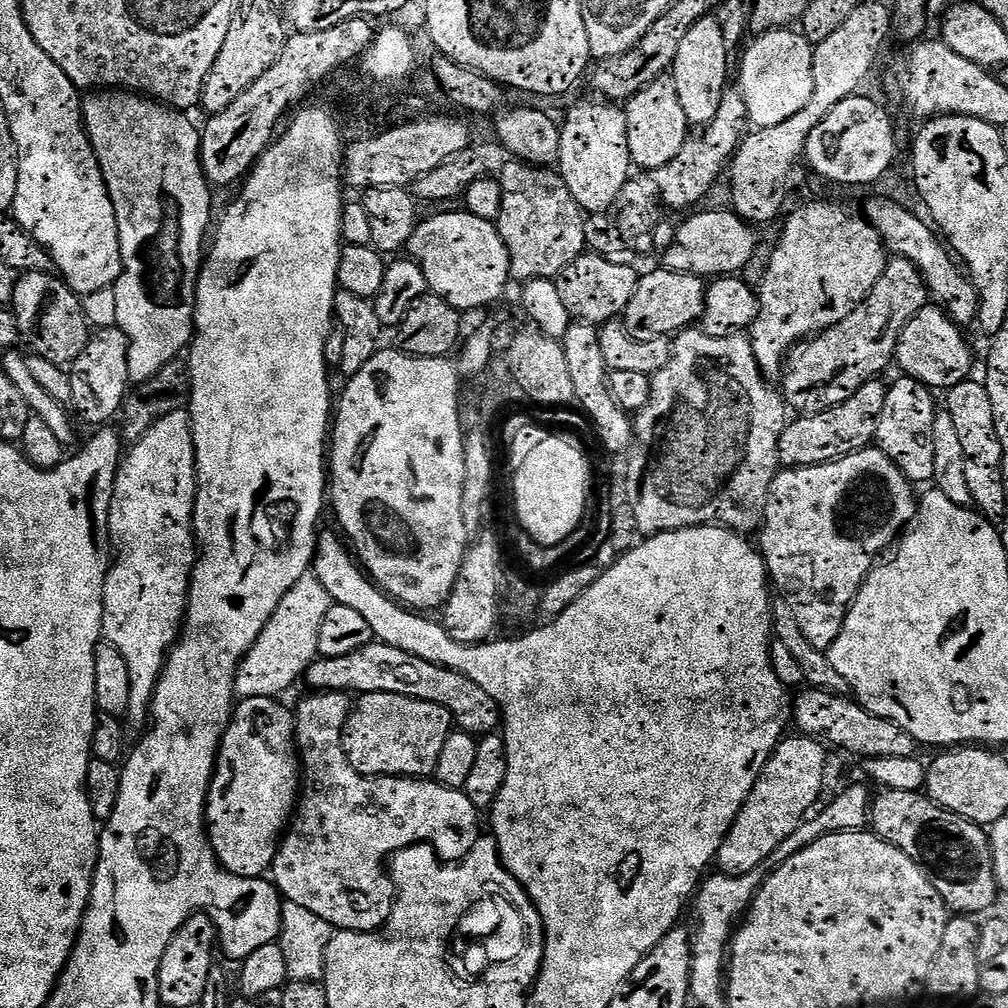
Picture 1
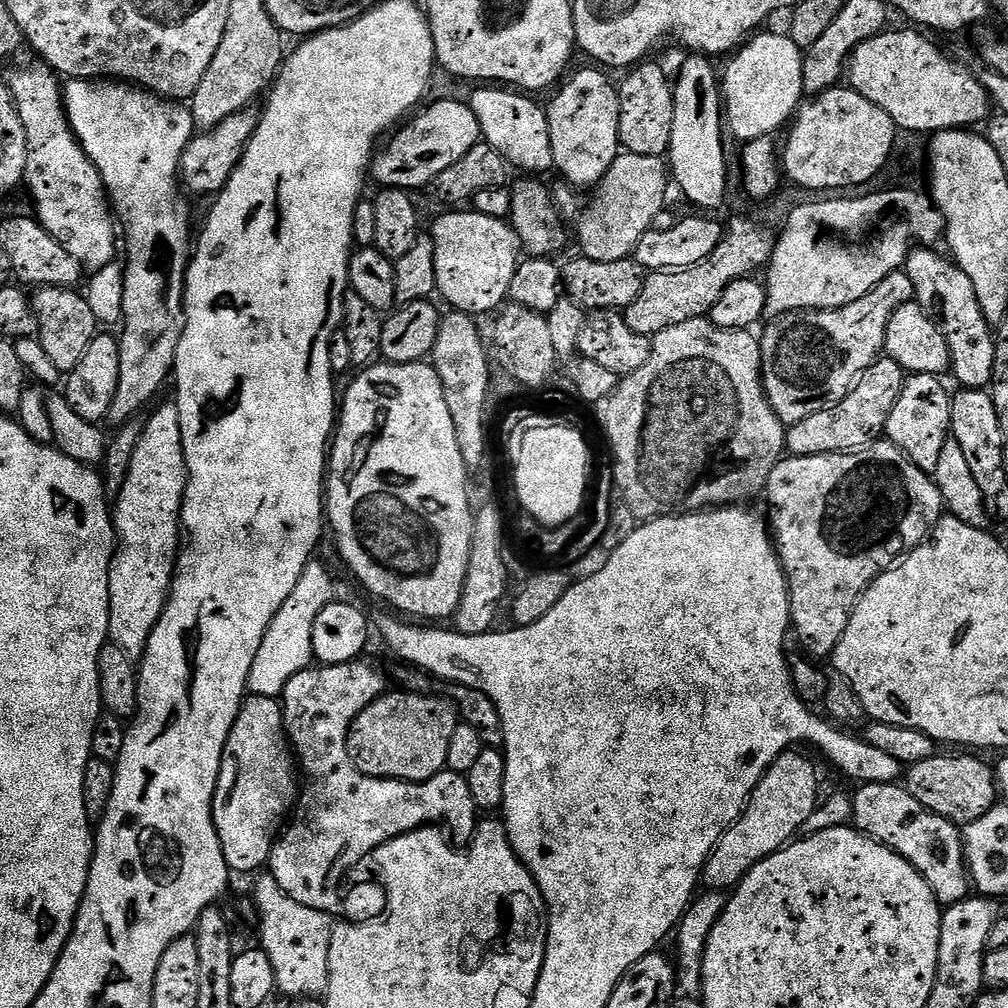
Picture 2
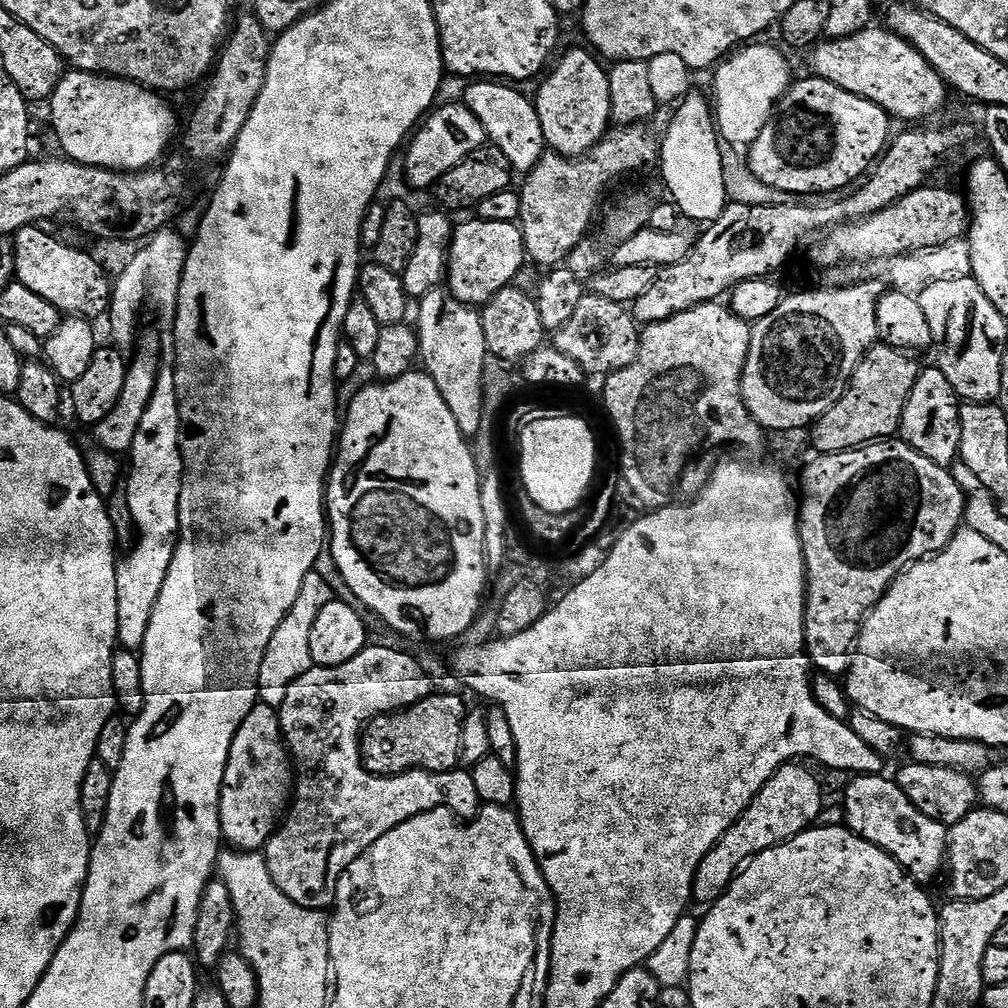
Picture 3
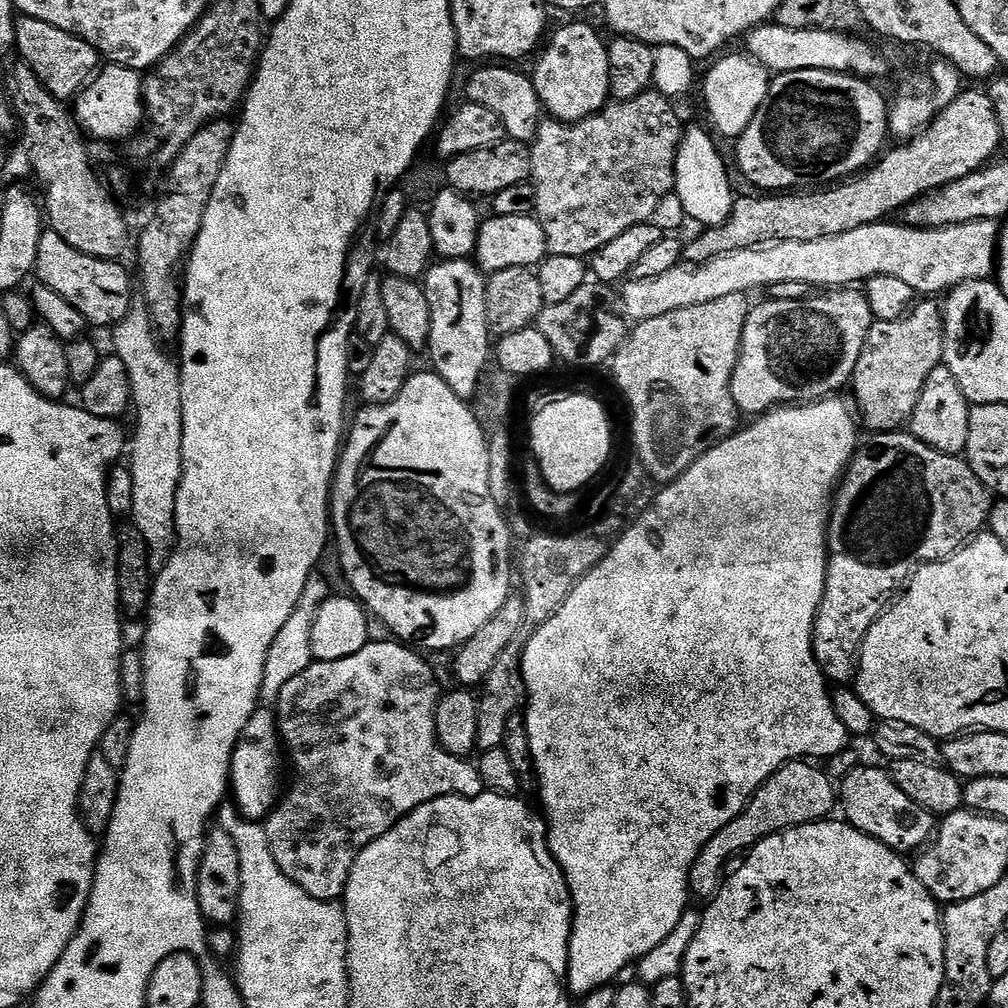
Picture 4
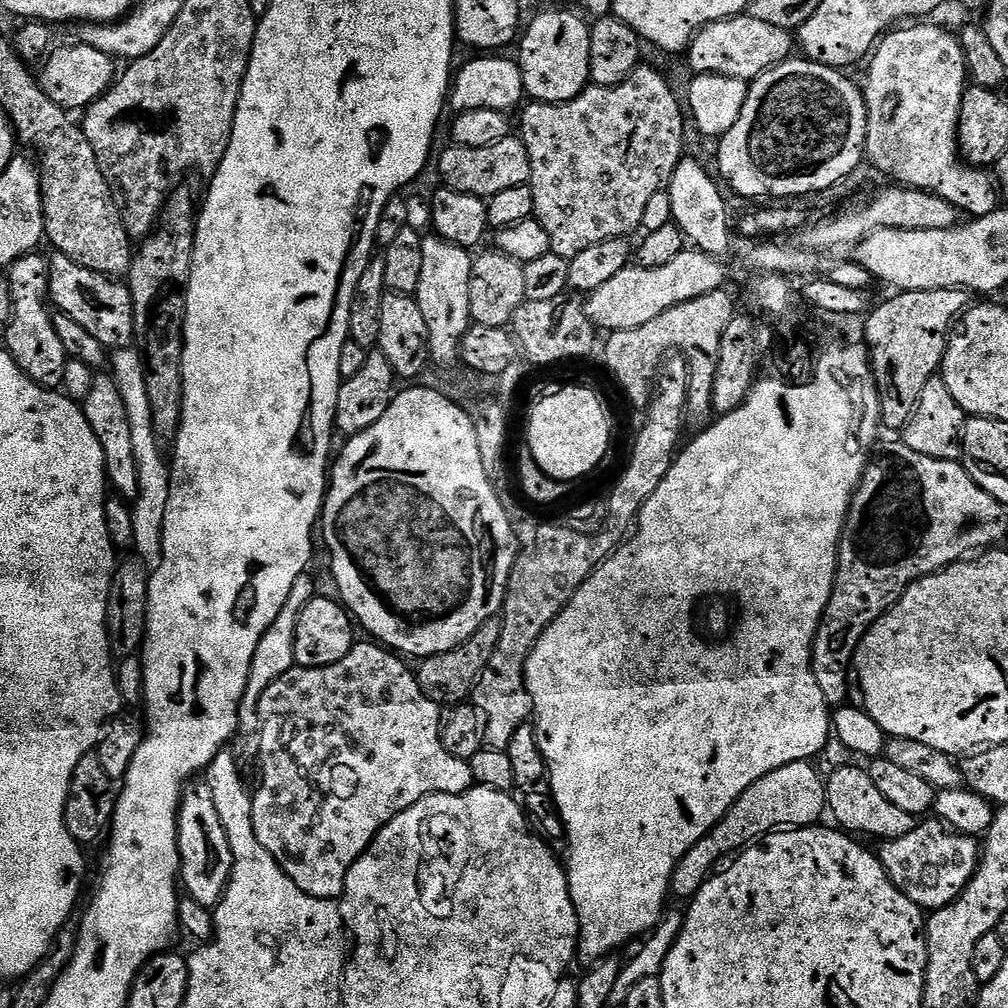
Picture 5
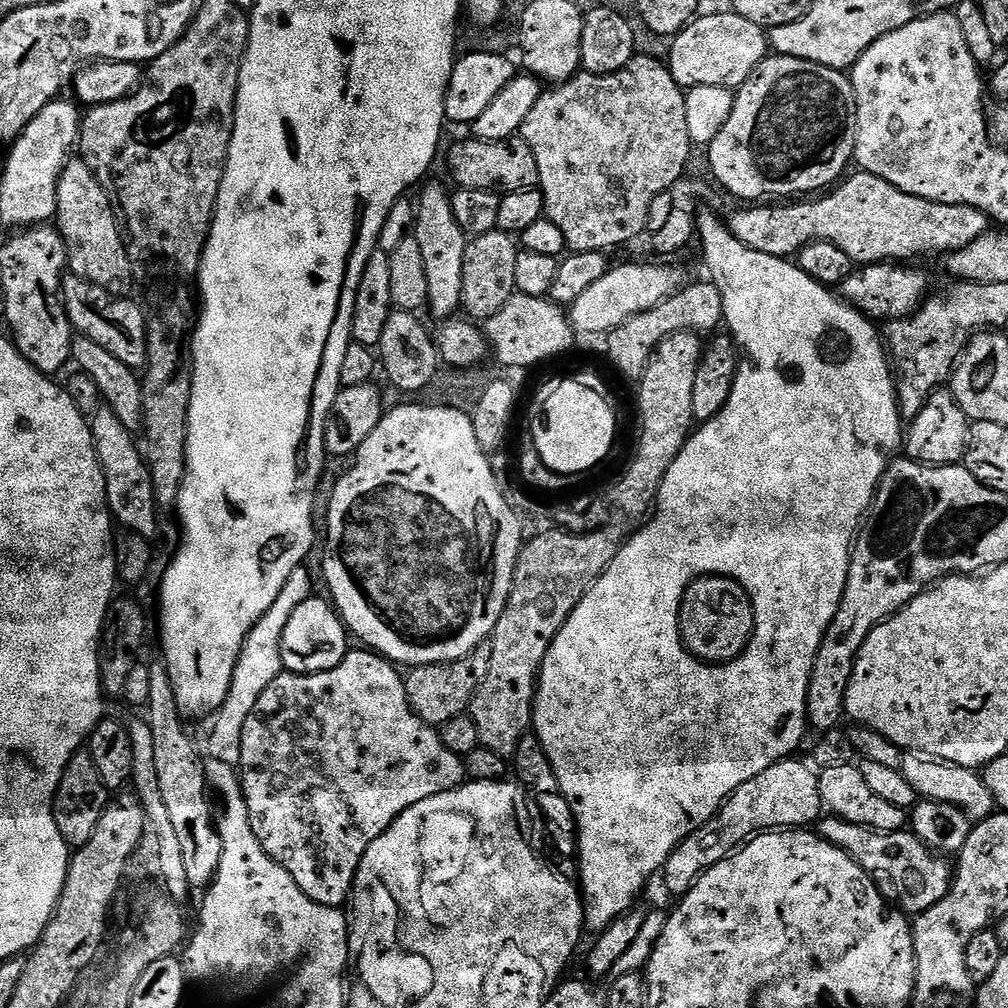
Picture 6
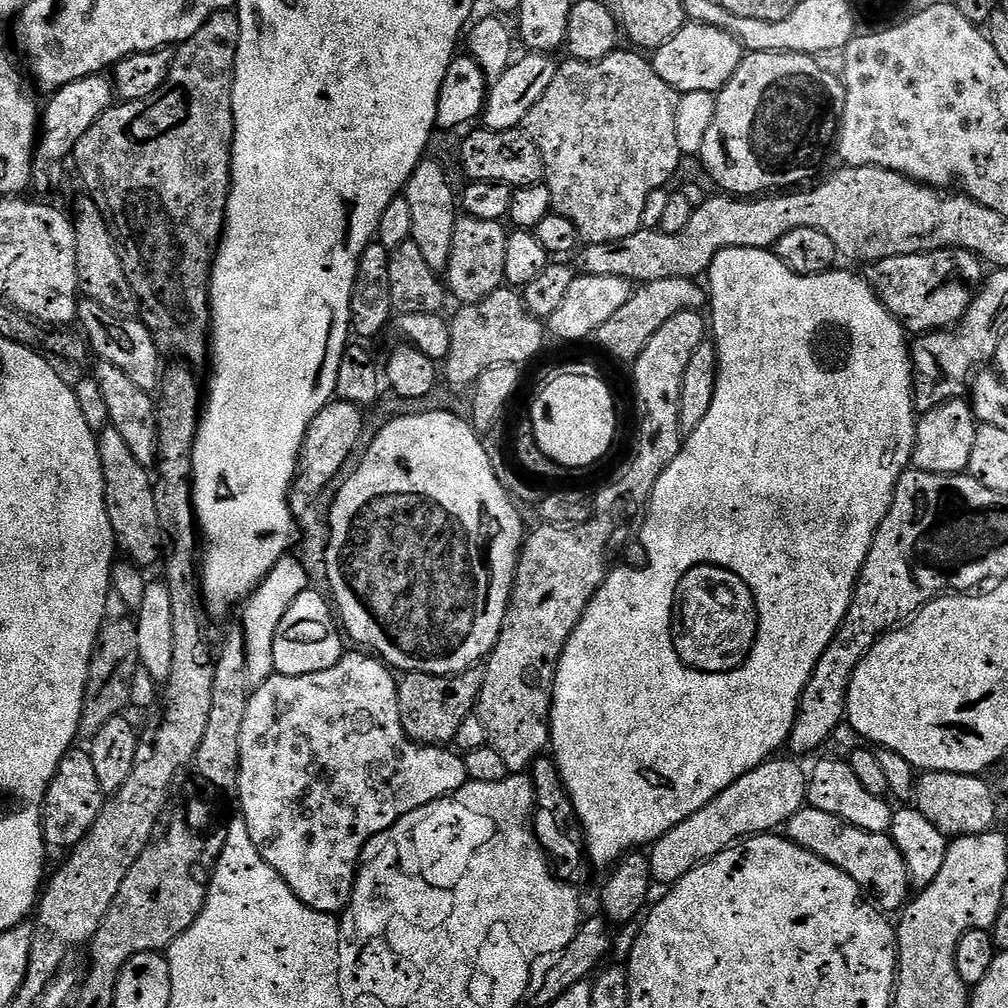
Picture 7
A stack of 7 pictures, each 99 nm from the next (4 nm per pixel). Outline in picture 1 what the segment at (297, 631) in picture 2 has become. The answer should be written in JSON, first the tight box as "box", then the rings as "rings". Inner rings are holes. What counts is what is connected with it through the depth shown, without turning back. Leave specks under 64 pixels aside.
{"box":[235,571,334,698],"rings":[[[308,571],[300,581],[278,602],[276,613],[266,622],[258,642],[248,651],[240,667],[236,669],[235,695],[240,698],[250,696],[283,697],[283,692],[303,677],[312,661],[317,659],[320,635],[325,631],[322,621],[333,611],[334,605],[326,586],[318,582],[316,573]]]}

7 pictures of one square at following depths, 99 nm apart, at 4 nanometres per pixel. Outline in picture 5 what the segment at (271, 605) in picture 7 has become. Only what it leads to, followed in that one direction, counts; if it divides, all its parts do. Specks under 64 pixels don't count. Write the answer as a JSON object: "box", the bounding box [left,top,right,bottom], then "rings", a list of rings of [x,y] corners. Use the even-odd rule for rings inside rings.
{"box":[240,574,318,733],"rings":[[[305,574],[298,578],[298,582],[294,582],[294,590],[290,590],[290,598],[286,598],[286,606],[282,606],[278,618],[274,618],[274,622],[266,630],[262,642],[258,642],[258,650],[254,650],[254,658],[248,675],[248,685],[240,703],[240,728],[243,731],[246,730],[252,733],[257,731],[258,717],[256,711],[260,705],[262,694],[266,694],[269,686],[278,678],[282,678],[282,674],[286,674],[296,664],[294,658],[294,634],[298,626],[298,618],[302,614],[304,607],[310,603],[318,592],[318,589],[312,585],[310,577],[311,575]]]}

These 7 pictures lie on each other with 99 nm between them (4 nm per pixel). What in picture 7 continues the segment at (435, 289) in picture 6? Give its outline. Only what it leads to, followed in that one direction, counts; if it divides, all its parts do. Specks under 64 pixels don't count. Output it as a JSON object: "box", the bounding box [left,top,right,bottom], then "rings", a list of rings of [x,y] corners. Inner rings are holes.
{"box":[402,158,458,274],"rings":[[[425,158],[408,179],[402,193],[410,202],[410,219],[414,222],[412,240],[418,251],[426,257],[430,270],[440,274],[450,262],[450,246],[454,243],[454,226],[458,219],[458,192],[448,181],[448,172],[436,160]]]}

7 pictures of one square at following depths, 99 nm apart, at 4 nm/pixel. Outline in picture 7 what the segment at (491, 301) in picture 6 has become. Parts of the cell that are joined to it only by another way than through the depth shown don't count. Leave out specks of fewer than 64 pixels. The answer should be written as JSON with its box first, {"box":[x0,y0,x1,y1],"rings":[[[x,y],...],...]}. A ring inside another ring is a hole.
{"box":[446,215,509,306],"rings":[[[461,215],[454,226],[454,243],[450,246],[450,262],[446,269],[446,288],[460,306],[477,304],[482,298],[490,298],[494,290],[505,287],[504,275],[506,274],[506,242],[509,229],[498,220],[486,218],[474,218]]]}

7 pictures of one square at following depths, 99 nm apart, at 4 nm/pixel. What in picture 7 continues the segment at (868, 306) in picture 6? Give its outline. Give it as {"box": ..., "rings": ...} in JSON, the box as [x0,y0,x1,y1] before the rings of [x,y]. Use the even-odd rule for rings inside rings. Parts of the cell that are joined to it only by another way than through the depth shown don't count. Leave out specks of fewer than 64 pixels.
{"box":[866,248,986,334],"rings":[[[939,248],[933,252],[919,252],[918,254],[902,254],[894,258],[873,260],[867,265],[866,279],[874,294],[890,310],[890,314],[903,327],[905,333],[923,334],[947,330],[960,323],[966,310],[972,305],[972,300],[980,290],[980,285],[986,279],[985,265],[980,257],[975,256],[964,248]]]}

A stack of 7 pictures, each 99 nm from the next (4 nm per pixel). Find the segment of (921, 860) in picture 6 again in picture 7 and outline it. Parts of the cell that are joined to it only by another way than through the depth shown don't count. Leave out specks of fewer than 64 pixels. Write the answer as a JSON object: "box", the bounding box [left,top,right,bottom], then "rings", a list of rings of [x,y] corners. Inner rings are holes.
{"box":[786,806,910,914],"rings":[[[805,806],[798,810],[798,814],[794,814],[794,818],[788,820],[786,835],[798,846],[818,854],[818,858],[850,874],[850,878],[854,878],[854,882],[860,887],[861,893],[881,912],[896,914],[908,903],[910,899],[908,867],[888,832],[862,830],[838,818],[838,814],[826,814],[826,810]]]}

